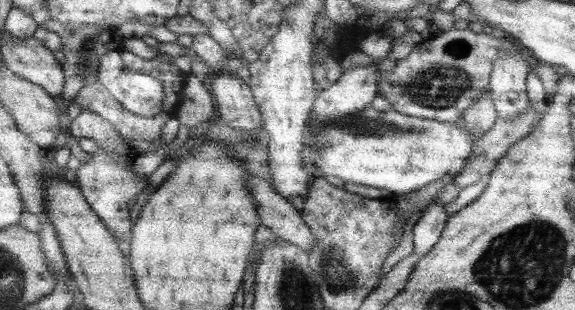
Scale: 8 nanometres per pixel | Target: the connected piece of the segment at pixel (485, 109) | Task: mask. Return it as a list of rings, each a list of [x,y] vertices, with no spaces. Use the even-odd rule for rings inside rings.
[[[487,92],[465,110],[462,114],[462,125],[473,137],[480,139],[485,132],[492,128],[499,117],[493,96],[491,96],[491,92]]]

